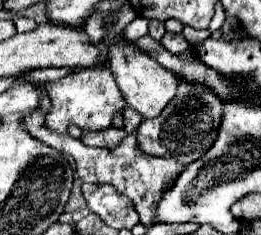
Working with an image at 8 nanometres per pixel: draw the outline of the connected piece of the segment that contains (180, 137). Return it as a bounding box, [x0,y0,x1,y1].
[139,78,221,166]

